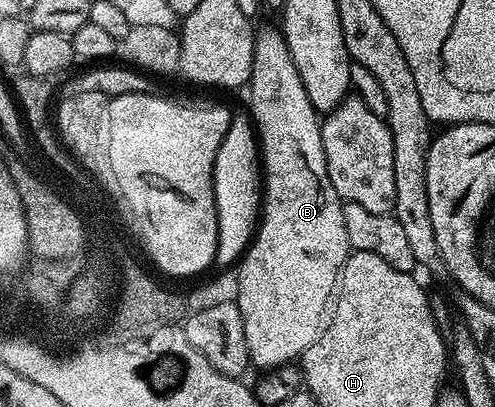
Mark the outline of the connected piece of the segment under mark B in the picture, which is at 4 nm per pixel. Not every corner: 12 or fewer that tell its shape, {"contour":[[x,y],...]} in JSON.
{"contour":[[256,34],[261,222],[237,267],[250,366],[317,341],[349,244],[321,115]]}

